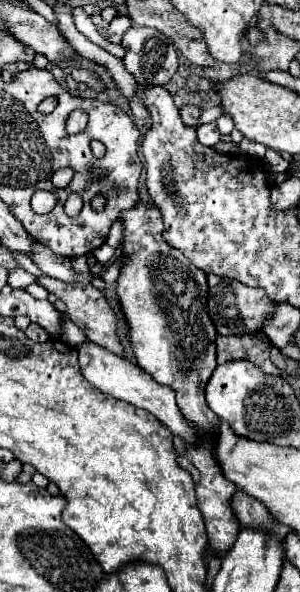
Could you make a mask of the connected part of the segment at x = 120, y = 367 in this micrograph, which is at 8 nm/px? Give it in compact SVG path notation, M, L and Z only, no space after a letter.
M89 340L75 346L75 350L79 352L79 364L81 364L81 372L83 372L85 380L89 380L95 388L99 388L101 392L105 392L113 398L125 400L137 408L151 412L159 422L163 422L175 436L179 436L183 440L197 440L199 438L199 432L193 426L189 426L185 422L185 418L181 416L181 412L175 404L175 392L169 386L161 386L145 370L141 370L137 364L133 364L127 358L117 356L117 354L89 342Z

